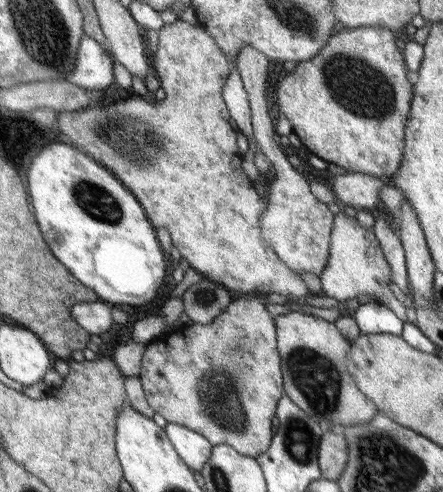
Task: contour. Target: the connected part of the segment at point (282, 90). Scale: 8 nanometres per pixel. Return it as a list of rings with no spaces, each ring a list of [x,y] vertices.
[[[360,27],[355,29],[344,29],[336,32],[329,43],[312,59],[300,62],[291,73],[280,82],[276,90],[276,102],[290,121],[293,133],[302,141],[309,154],[316,155],[330,164],[342,166],[348,172],[363,172],[372,176],[390,178],[396,175],[401,168],[402,159],[405,158],[405,125],[407,124],[408,112],[410,112],[410,100],[412,98],[412,86],[406,80],[406,64],[402,58],[402,52],[398,50],[394,42],[392,30],[386,27]]]

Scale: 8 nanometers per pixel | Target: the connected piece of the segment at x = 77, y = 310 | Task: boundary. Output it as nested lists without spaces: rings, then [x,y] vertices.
[[[104,301],[78,303],[72,307],[72,315],[86,332],[95,335],[108,332],[113,323]]]

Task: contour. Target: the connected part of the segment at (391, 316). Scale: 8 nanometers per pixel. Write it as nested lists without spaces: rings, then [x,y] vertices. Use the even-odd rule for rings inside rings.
[[[381,303],[361,304],[352,312],[361,334],[402,336],[405,321]]]

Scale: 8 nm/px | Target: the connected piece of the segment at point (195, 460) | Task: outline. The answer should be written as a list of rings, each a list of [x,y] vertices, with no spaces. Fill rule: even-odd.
[[[167,423],[164,429],[181,459],[189,468],[201,472],[212,454],[213,445],[210,441],[201,433],[186,428],[184,424]]]

